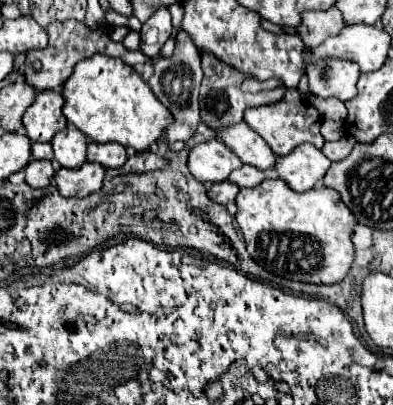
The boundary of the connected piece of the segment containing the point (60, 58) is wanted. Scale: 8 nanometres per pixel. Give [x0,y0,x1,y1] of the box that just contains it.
[25,21,151,91]

